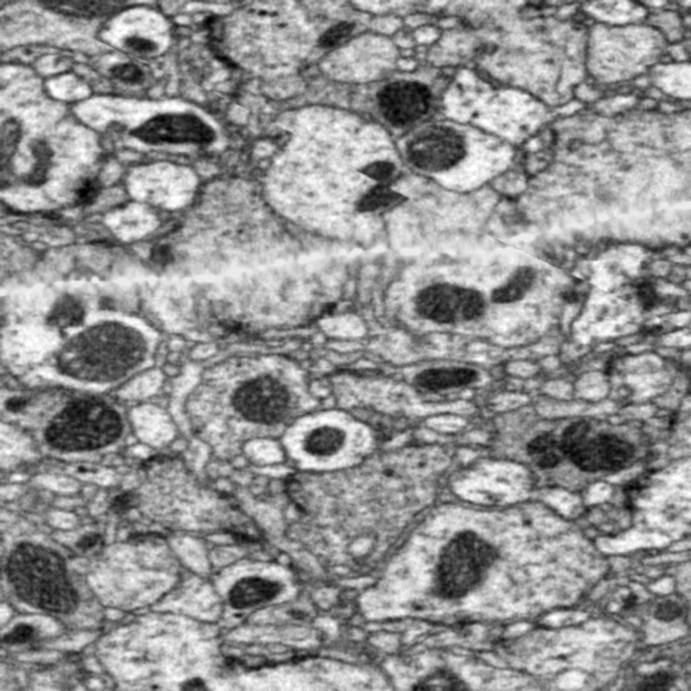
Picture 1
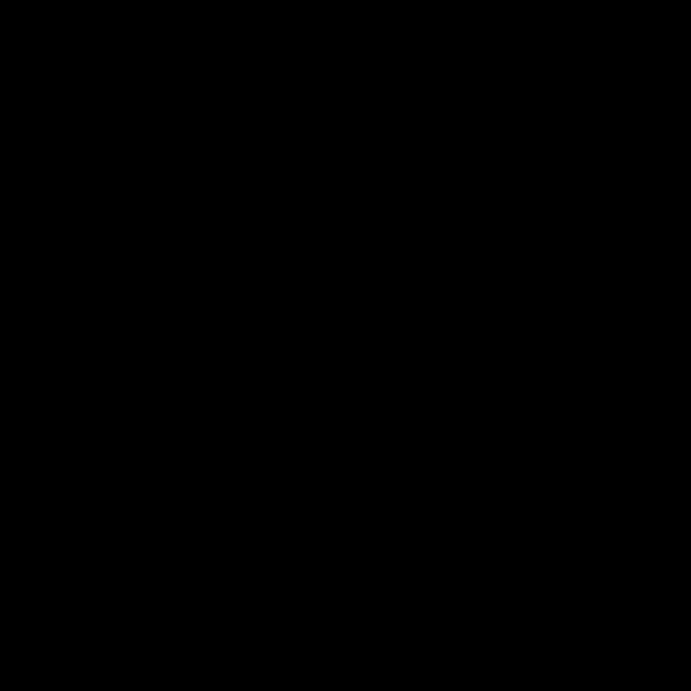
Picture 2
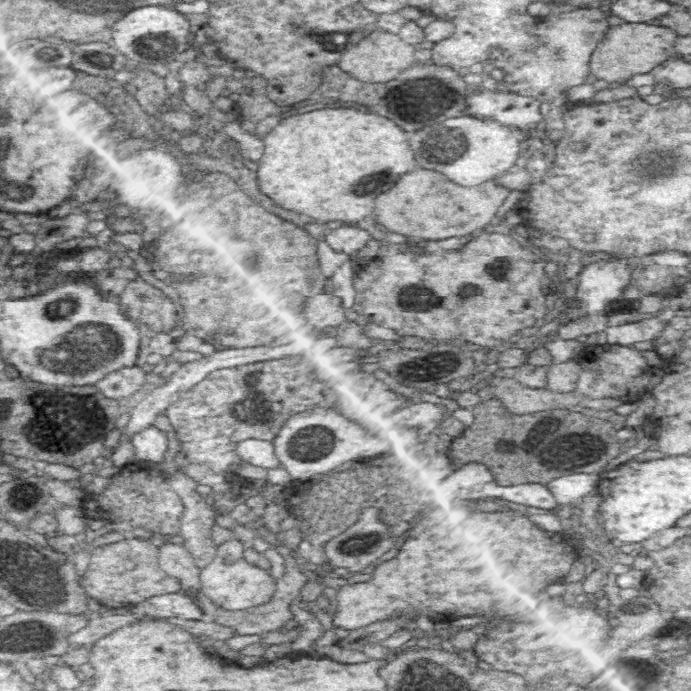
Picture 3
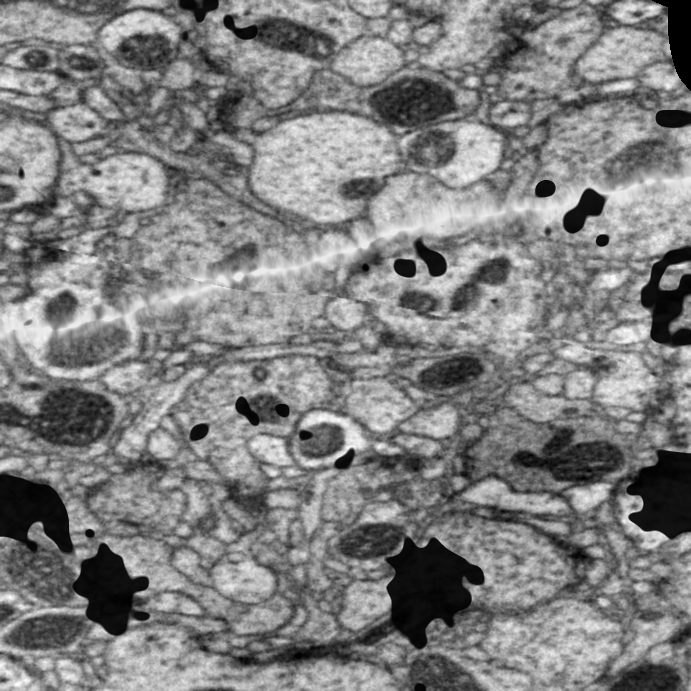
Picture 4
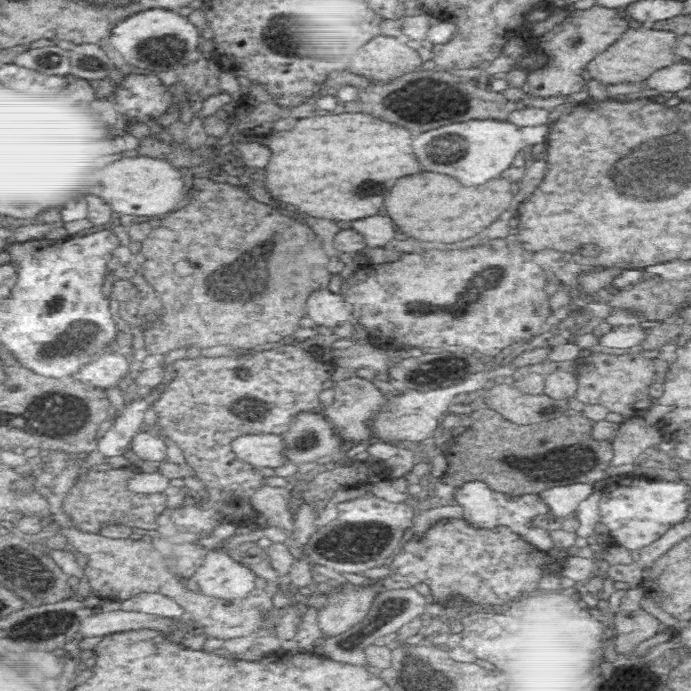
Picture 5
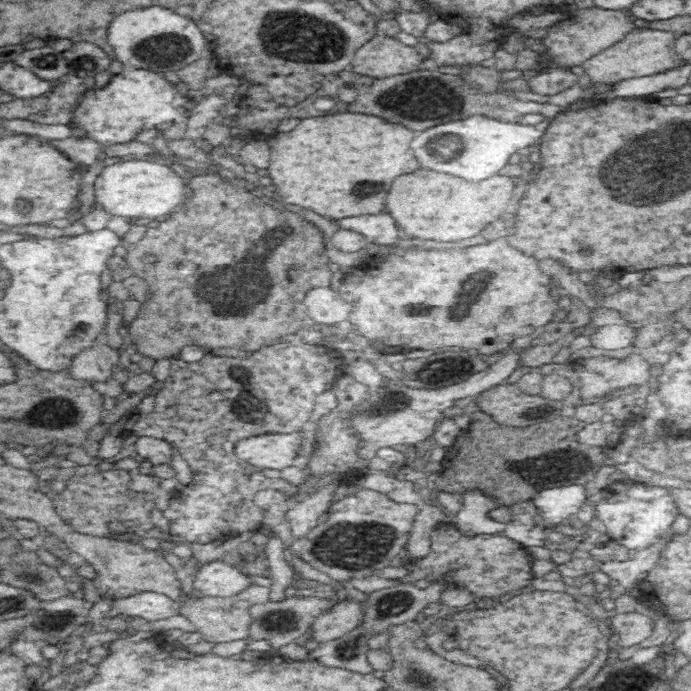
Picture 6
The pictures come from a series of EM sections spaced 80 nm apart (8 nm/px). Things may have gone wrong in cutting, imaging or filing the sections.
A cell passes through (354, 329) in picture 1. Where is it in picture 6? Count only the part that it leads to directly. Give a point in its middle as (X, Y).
(326, 306)

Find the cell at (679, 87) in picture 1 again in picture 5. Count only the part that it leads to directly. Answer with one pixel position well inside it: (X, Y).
(677, 78)

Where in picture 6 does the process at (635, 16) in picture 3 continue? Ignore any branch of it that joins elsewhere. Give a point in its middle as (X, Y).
(655, 9)

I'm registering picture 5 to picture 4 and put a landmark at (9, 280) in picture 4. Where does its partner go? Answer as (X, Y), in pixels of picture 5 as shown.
(5, 277)

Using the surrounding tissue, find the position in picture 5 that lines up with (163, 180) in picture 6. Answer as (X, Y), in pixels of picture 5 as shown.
(163, 180)

